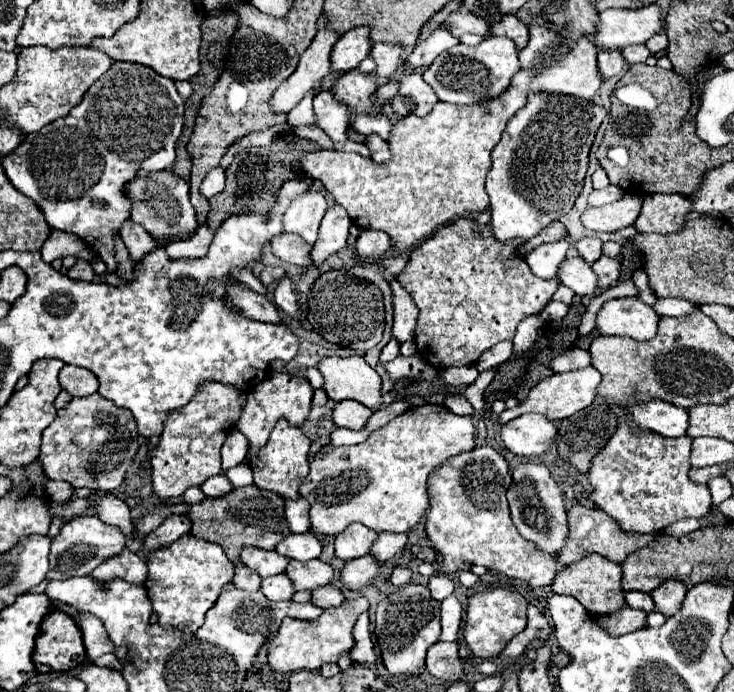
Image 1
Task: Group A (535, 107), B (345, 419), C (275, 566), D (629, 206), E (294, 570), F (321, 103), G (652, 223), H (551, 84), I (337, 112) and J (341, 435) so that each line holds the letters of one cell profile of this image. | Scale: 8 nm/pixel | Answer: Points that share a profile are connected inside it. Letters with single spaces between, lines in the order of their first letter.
A
B
C
D
E
F I
G
H
J

